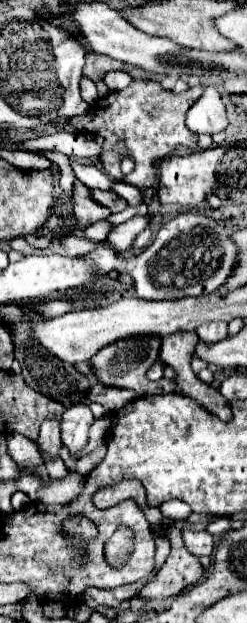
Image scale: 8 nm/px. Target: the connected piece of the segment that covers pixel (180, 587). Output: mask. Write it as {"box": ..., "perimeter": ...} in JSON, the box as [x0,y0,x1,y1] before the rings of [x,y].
{"box":[140,527,204,599],"perimeter":[[[176,527],[168,529],[168,537],[172,543],[172,551],[166,563],[162,565],[158,577],[154,577],[148,585],[144,585],[144,589],[140,591],[140,597],[164,599],[170,595],[178,595],[190,585],[196,585],[204,573],[198,557],[186,551],[182,531]]]}

